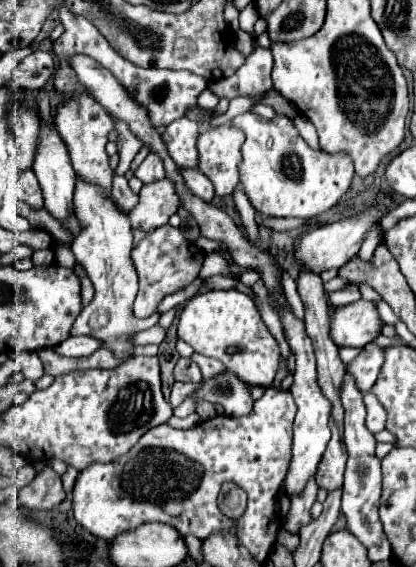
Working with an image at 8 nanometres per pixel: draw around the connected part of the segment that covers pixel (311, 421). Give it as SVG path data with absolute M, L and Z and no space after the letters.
M284 302L284 312L280 316L282 326L284 326L284 334L286 340L292 348L292 352L296 354L296 372L294 372L294 382L290 386L290 392L294 396L294 402L298 406L298 414L294 418L294 446L292 446L292 462L290 462L290 470L286 474L286 492L288 496L300 492L306 484L306 478L316 474L316 468L320 464L322 452L326 450L326 444L330 440L330 400L322 394L322 388L318 386L318 378L316 378L316 358L314 358L314 350L312 350L312 340L308 338L308 334L304 332L304 322L296 320L294 314L290 312L288 304Z

